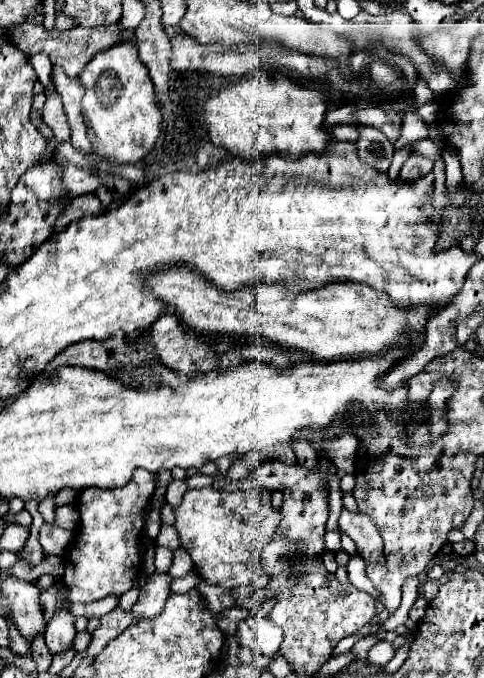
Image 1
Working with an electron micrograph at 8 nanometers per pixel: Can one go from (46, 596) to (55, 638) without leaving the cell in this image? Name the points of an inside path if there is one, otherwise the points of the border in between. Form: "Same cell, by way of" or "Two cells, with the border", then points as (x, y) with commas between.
Two cells, with the border (48, 620), (51, 620), (53, 618), (53, 615), (55, 614), (58, 605), (58, 600), (60, 597), (60, 592), (62, 592), (63, 585)

